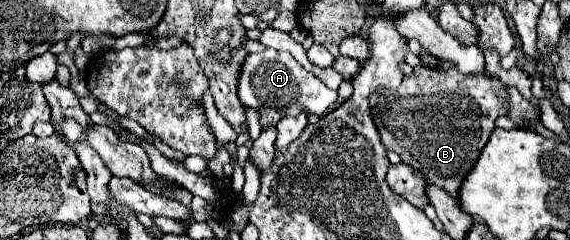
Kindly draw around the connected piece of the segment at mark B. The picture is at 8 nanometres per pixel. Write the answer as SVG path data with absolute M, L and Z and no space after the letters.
M419 65L413 67L413 75L403 77L403 83L395 91L375 91L375 95L371 95L369 99L369 105L385 149L395 151L403 163L415 167L419 173L423 173L425 179L431 179L431 183L447 189L451 197L457 199L457 191L467 171L475 165L481 149L489 141L491 131L495 129L495 119L501 115L509 115L509 101L505 99L505 95L507 87L487 71L463 75L457 67L449 67L447 71L443 71L439 67Z

